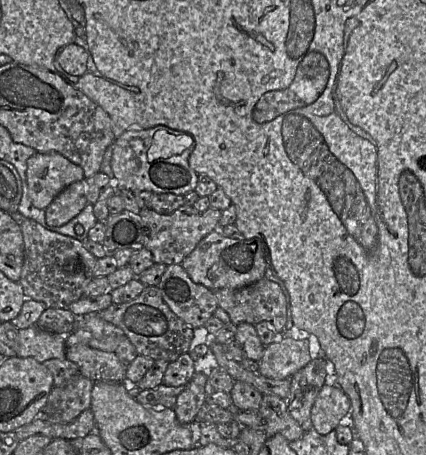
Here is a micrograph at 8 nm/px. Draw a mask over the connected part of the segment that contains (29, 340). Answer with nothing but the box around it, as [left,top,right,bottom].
[16,326,66,364]

